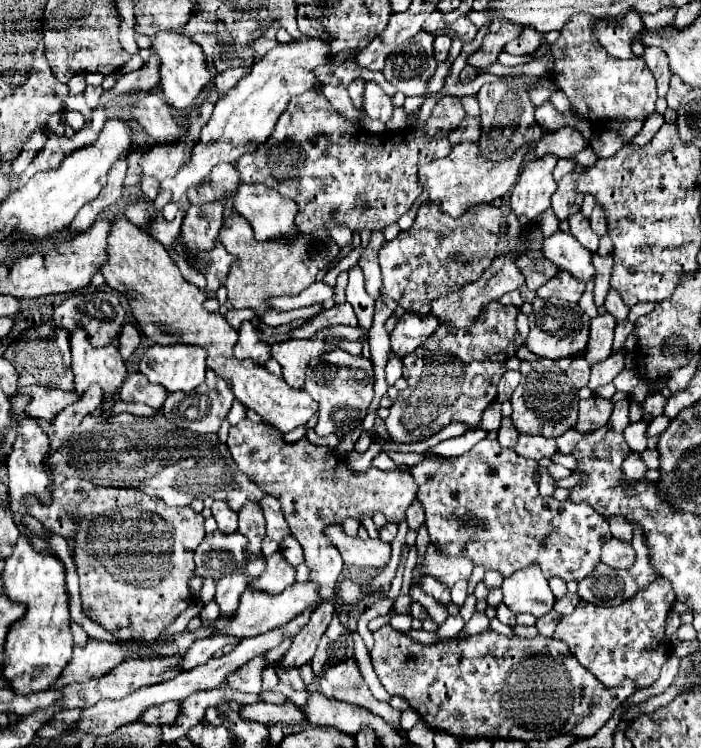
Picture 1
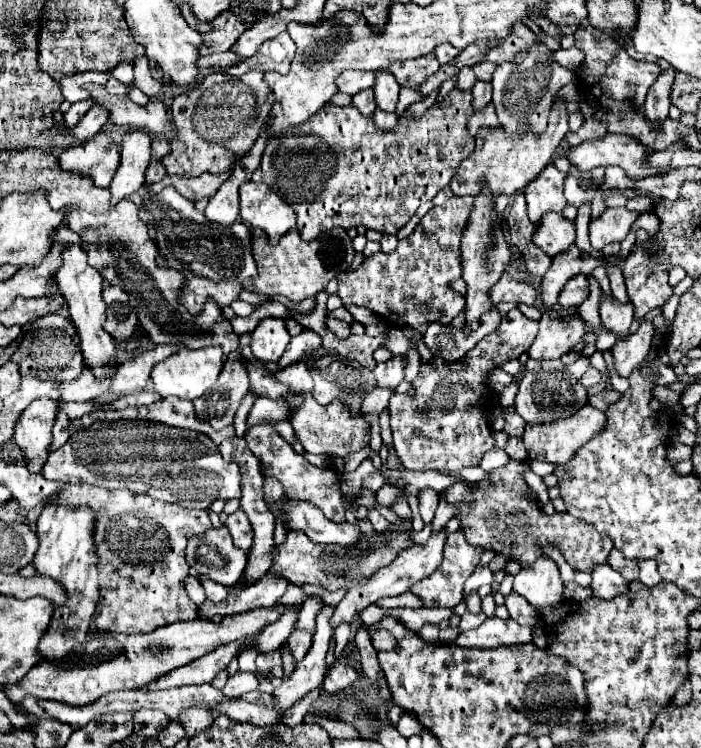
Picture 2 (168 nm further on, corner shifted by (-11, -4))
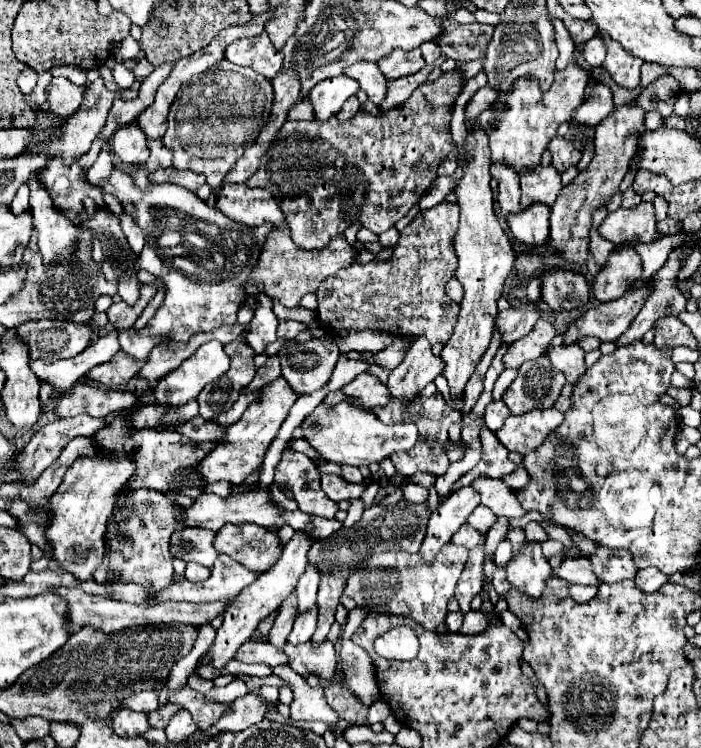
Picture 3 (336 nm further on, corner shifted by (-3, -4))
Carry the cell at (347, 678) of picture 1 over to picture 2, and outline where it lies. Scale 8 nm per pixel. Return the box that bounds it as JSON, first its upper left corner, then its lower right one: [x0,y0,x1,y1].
[323,659,359,695]

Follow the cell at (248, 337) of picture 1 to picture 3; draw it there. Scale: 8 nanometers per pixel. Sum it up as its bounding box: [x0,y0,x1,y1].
[247,295,279,355]

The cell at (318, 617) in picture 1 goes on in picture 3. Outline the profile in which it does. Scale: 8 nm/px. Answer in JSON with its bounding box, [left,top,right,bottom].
[419,487,479,563]

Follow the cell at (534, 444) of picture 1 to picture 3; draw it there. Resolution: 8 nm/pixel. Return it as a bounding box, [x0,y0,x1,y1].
[495,409,565,455]

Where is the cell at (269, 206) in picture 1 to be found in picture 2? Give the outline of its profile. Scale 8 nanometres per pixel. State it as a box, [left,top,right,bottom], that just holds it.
[239,181,295,245]

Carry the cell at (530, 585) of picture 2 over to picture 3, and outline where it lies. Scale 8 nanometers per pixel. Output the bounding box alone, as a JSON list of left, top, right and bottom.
[507,543,551,599]

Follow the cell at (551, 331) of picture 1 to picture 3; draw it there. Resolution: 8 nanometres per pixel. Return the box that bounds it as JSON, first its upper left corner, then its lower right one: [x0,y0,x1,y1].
[503,319,557,369]

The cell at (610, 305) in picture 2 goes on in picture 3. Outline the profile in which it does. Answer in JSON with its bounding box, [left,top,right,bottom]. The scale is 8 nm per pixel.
[593,247,643,301]

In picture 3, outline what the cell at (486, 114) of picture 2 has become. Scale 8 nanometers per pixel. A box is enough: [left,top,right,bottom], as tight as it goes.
[465,85,499,119]

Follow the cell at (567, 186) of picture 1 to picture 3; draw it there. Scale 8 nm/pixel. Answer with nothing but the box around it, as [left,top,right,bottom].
[549,137,581,173]

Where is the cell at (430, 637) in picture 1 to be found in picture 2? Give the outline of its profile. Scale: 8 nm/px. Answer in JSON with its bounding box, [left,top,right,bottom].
[453,617,533,647]

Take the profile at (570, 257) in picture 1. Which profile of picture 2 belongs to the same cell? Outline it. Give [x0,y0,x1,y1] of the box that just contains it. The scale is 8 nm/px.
[533,213,575,257]

